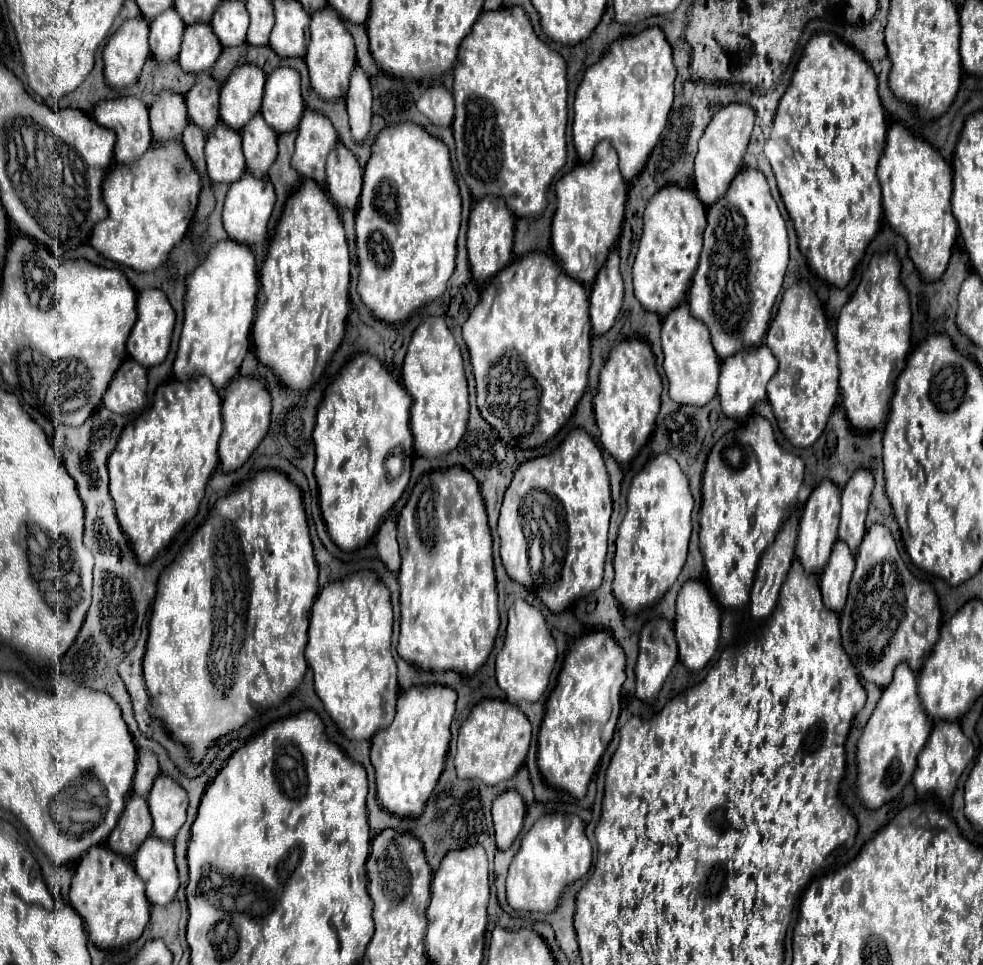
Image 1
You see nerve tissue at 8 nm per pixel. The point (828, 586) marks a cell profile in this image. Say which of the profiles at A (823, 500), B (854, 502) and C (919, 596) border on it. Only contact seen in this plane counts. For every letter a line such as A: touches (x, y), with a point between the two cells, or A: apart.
A: touches (828, 558)
B: touches (846, 545)
C: touches (849, 583)

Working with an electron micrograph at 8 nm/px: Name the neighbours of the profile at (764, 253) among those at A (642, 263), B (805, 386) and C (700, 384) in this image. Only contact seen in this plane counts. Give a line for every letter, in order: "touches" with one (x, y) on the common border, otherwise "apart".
A: touches (703, 238)
B: touches (767, 329)
C: touches (712, 344)

